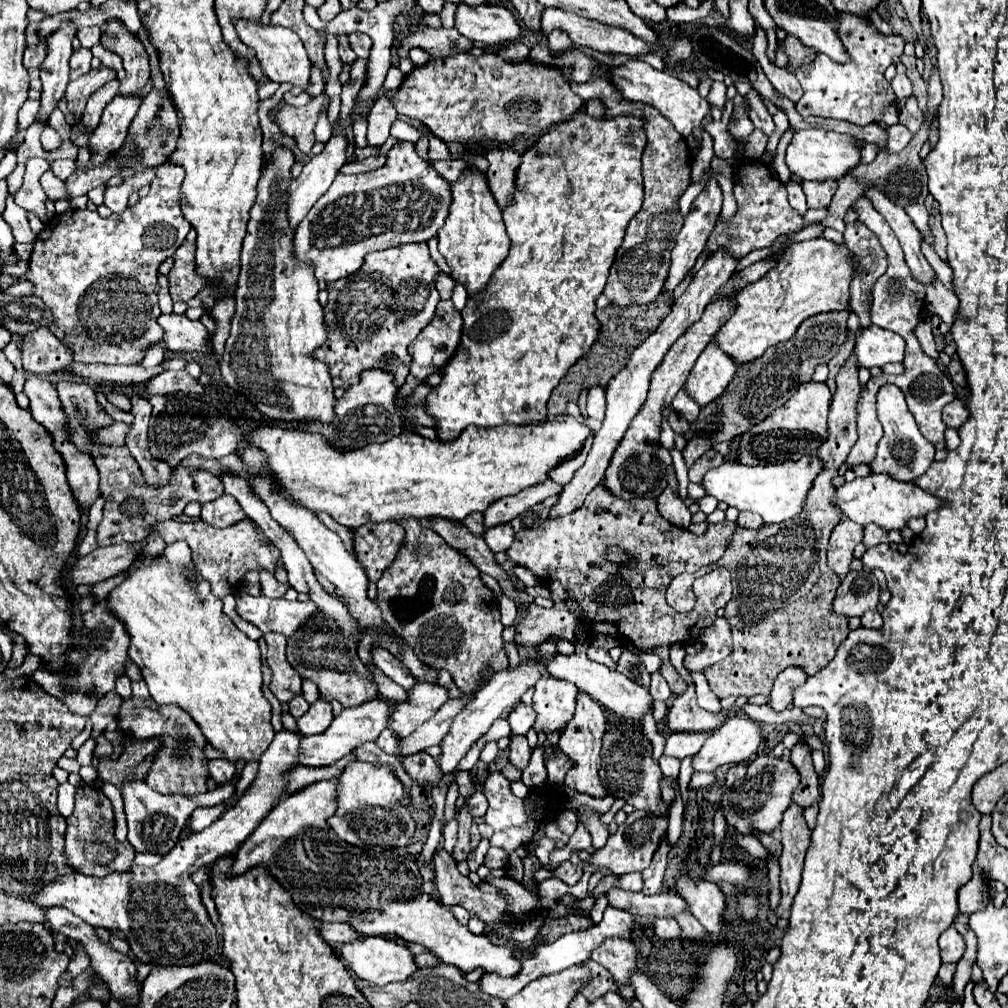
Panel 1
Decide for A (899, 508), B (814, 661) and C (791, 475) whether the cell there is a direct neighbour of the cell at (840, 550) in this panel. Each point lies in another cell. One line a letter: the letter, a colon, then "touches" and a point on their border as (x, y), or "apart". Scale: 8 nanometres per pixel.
A: touches (855, 522)
B: touches (827, 549)
C: apart

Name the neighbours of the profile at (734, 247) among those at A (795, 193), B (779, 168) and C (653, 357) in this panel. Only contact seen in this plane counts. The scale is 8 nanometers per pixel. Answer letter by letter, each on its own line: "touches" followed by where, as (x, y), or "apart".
A: touches (789, 203)
B: touches (775, 178)
C: touches (727, 250)

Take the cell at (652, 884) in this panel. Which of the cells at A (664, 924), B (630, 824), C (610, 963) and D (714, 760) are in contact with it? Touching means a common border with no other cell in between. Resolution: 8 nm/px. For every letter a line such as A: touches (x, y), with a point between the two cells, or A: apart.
A: apart
B: touches (653, 855)
C: apart
D: apart

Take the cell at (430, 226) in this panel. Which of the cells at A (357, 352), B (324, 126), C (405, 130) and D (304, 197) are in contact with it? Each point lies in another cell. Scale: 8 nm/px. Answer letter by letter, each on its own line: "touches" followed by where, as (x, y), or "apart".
A: touches (375, 251)
B: apart
C: touches (408, 141)
D: touches (316, 200)

